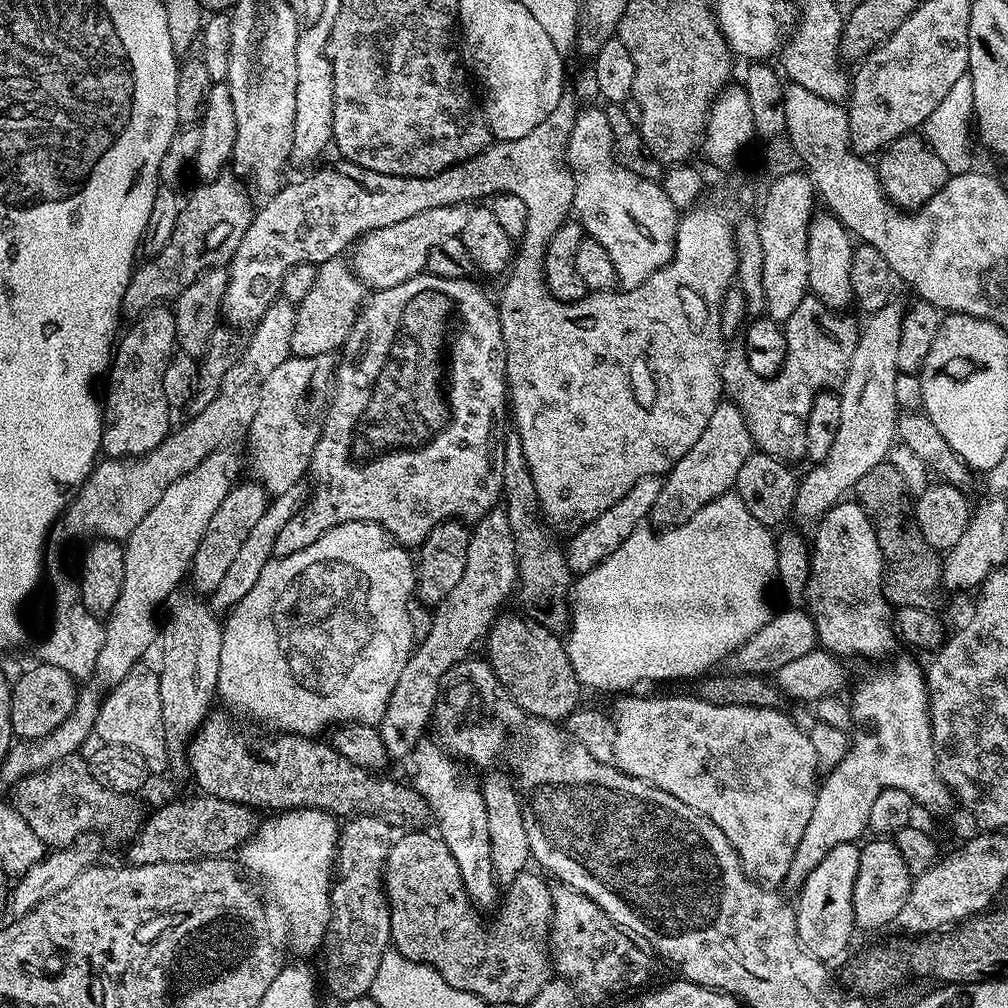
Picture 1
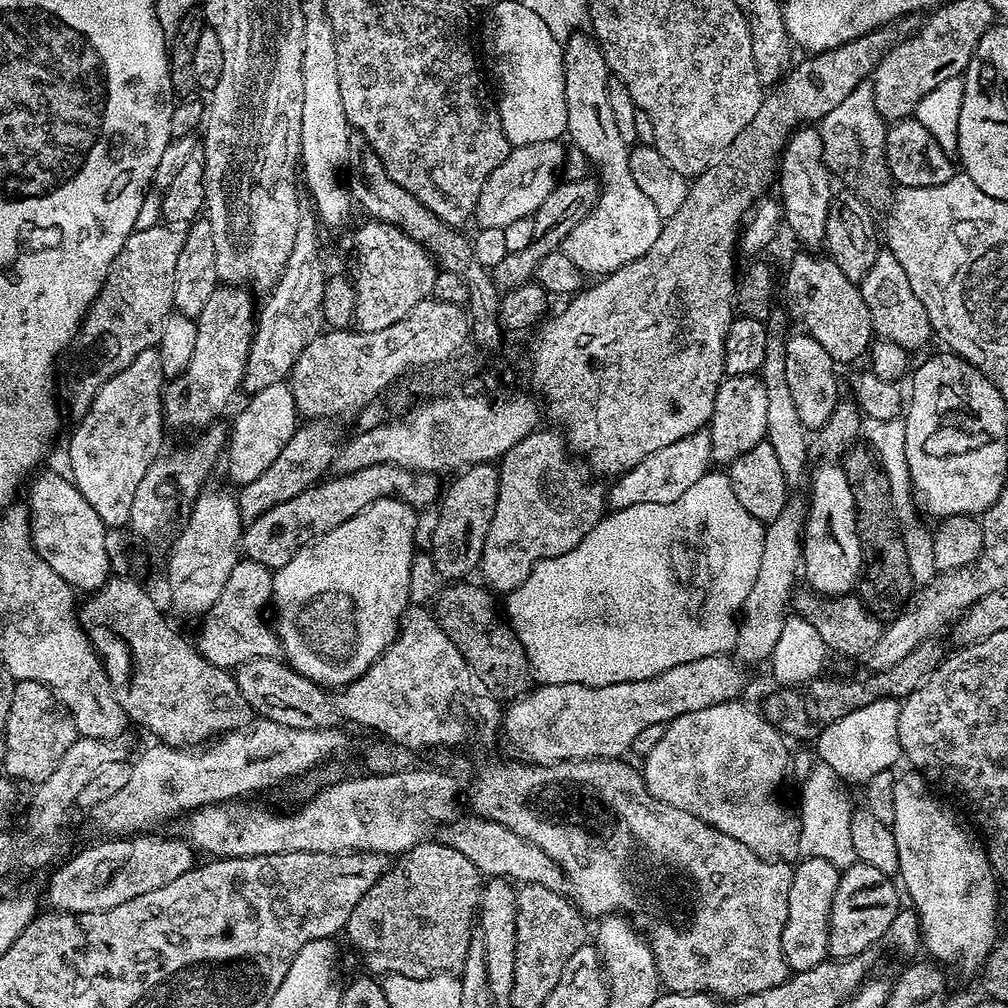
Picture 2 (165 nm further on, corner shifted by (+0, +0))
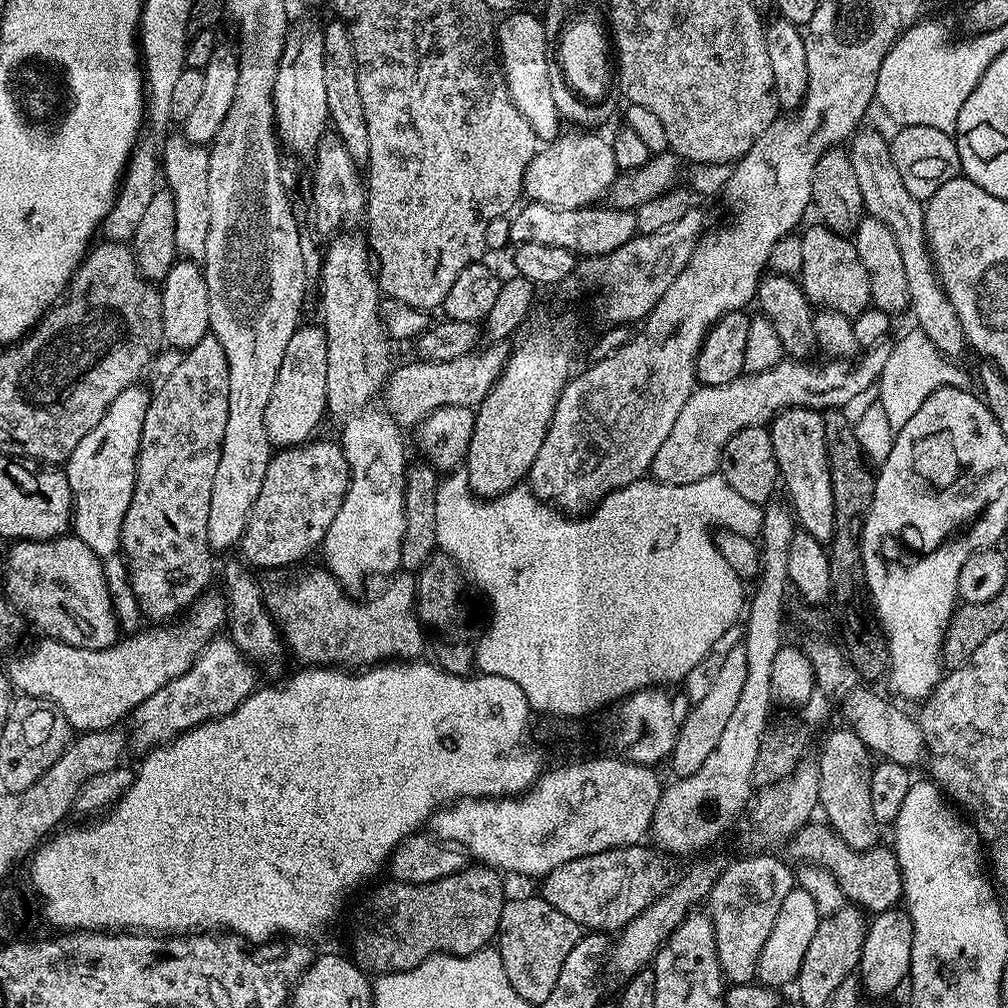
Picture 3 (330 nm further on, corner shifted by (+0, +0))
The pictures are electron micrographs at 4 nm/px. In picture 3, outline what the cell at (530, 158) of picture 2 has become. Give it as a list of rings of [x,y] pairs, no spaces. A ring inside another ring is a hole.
[[[572,130],[569,136],[557,135],[547,146],[541,147],[530,166],[526,166],[523,195],[537,200],[540,203],[537,205],[562,212],[575,212],[595,205],[592,203],[615,185],[618,169],[611,143],[588,132],[591,131]]]

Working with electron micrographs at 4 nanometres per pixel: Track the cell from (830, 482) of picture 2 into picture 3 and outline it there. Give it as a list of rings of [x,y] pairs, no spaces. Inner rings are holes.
[[[787,408],[770,421],[770,431],[774,458],[780,467],[780,480],[783,487],[784,484],[788,487],[787,499],[799,527],[818,541],[831,541],[834,534],[834,490],[830,482],[823,415],[814,408]]]

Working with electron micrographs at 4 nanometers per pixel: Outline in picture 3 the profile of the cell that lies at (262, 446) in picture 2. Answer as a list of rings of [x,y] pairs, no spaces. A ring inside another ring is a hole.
[[[305,323],[303,326],[297,327],[296,333],[290,338],[290,342],[286,342],[286,354],[282,354],[282,366],[278,366],[278,378],[274,378],[274,394],[270,394],[270,402],[264,411],[264,421],[266,422],[266,430],[268,431],[268,441],[277,449],[295,448],[305,442],[313,439],[316,427],[320,424],[320,419],[326,416],[328,407],[328,395],[326,394],[326,338],[324,337],[323,327]]]

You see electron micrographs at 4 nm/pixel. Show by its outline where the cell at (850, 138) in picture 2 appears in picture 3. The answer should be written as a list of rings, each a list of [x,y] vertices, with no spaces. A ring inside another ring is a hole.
[[[865,127],[851,137],[850,155],[854,174],[858,174],[858,186],[862,190],[864,210],[869,216],[876,216],[894,234],[898,241],[898,250],[902,253],[902,262],[906,279],[910,285],[910,312],[916,315],[919,331],[934,342],[939,352],[945,357],[953,358],[960,351],[965,351],[966,341],[962,322],[958,322],[958,314],[954,314],[954,306],[950,306],[950,298],[940,284],[936,275],[936,264],[932,261],[932,253],[928,250],[926,226],[924,225],[924,204],[916,200],[906,185],[902,183],[902,174],[898,174],[898,166],[894,166],[894,158],[889,141],[874,129]]]

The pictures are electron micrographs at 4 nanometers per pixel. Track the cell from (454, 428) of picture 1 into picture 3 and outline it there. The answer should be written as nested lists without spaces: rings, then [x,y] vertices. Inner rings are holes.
[[[313,439],[295,448],[292,456],[282,456],[278,451],[268,464],[268,478],[262,482],[262,490],[258,490],[258,498],[252,504],[248,521],[244,527],[244,539],[238,548],[243,559],[253,569],[284,568],[287,564],[296,564],[312,548],[312,543],[323,541],[324,532],[334,522],[334,514],[344,501],[348,489],[348,463],[339,443],[328,440]],[[252,544],[272,544],[272,548],[252,548]]]

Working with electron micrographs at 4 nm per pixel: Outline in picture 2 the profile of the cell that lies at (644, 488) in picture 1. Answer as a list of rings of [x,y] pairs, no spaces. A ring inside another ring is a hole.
[[[701,430],[682,438],[678,442],[670,442],[670,446],[662,446],[662,450],[654,450],[638,466],[617,476],[611,481],[606,492],[606,504],[609,509],[627,510],[630,506],[638,506],[638,502],[674,502],[674,498],[682,498],[698,478],[702,478],[713,467],[712,437]]]

